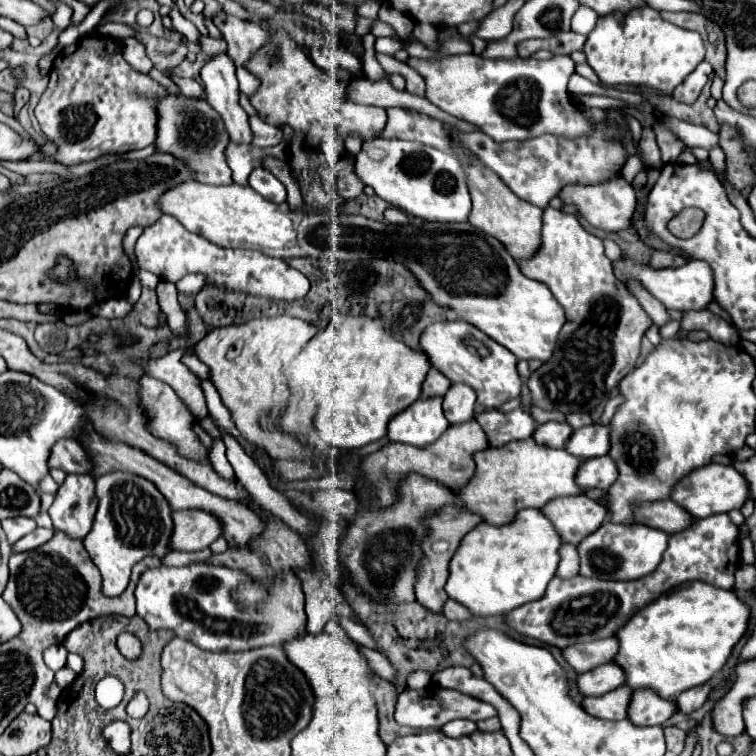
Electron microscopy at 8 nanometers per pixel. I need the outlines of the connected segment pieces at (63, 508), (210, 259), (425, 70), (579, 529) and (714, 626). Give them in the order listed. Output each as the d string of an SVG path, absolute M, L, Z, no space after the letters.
M68 474L56 492L56 500L48 514L56 530L82 540L92 528L96 508L98 500L94 494L94 478L88 474Z
M162 216L156 224L144 228L144 234L136 242L138 264L144 270L150 270L158 278L168 282L178 282L190 272L202 272L208 276L208 282L220 284L226 290L248 292L254 296L268 296L276 300L298 300L304 298L310 282L304 274L290 268L284 260L264 256L256 250L226 250L216 244L210 244L206 238L184 230L184 226L172 216Z
M456 54L442 58L408 58L408 64L426 80L426 98L436 104L440 110L456 116L464 122L474 124L484 134L488 134L496 142L506 140L528 140L542 134L560 134L568 138L578 138L592 130L592 122L588 122L574 100L568 96L566 84L574 74L574 62L570 56L556 54L550 60L534 60L534 58L518 58L518 60L488 60L476 54Z
M584 494L550 500L542 512L554 522L560 538L574 546L580 544L584 536L596 532L596 528L606 520L604 506Z
M686 582L658 600L642 608L630 622L616 634L620 640L620 650L614 662L626 670L628 686L650 688L664 698L676 698L680 692L700 686L720 674L722 666L730 658L734 646L742 640L748 630L750 608L736 596L734 590L722 590L706 582Z

